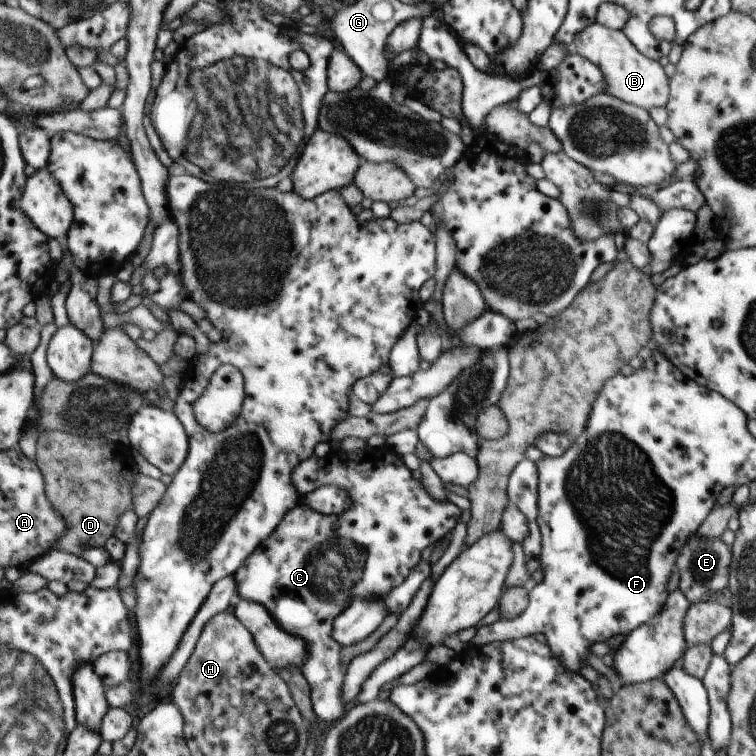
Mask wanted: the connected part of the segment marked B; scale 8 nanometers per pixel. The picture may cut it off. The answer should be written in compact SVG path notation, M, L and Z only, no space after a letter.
M595 22L589 23L574 37L573 44L578 55L597 65L607 95L646 111L666 106L669 100L669 79L664 76L663 67L656 60L643 56L622 31L606 29Z

